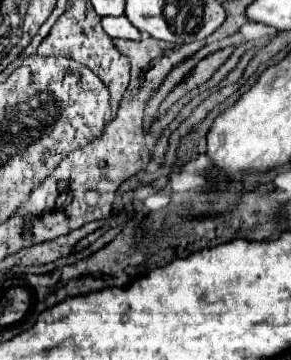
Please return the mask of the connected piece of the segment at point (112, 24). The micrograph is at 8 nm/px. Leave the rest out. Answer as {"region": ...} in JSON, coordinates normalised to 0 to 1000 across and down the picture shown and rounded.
{"region":[[[368,44],[347,56],[354,83],[381,106],[430,106],[430,111],[485,111],[485,89],[436,56],[436,44]]]}

